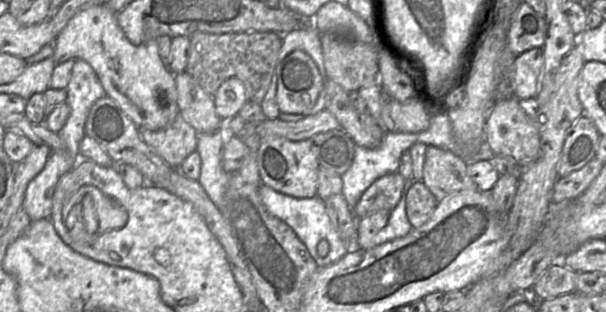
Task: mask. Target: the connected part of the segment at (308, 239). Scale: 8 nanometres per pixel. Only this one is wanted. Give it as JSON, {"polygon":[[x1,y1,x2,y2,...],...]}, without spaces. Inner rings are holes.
{"polygon":[[262,183,259,187,259,196,266,210,271,215,281,219,295,231,299,239,307,247,318,267,329,266,339,261,351,251,352,244,345,242,333,228,327,214,325,201,317,195,312,198,296,198,280,193],[321,240,327,240,329,243,329,252,323,257,318,254,318,244]]}

